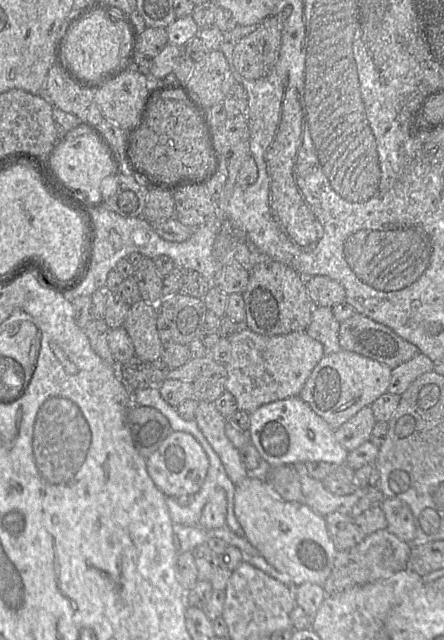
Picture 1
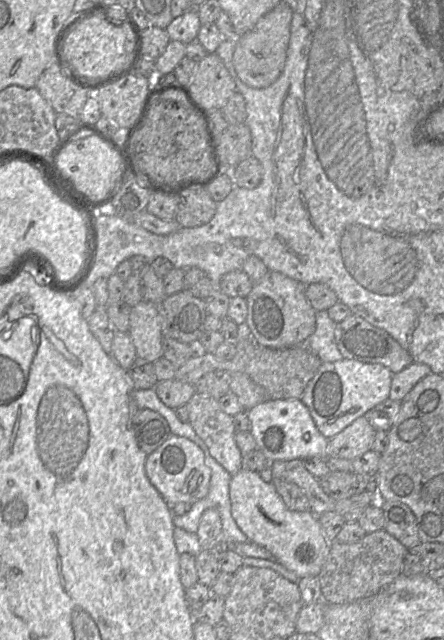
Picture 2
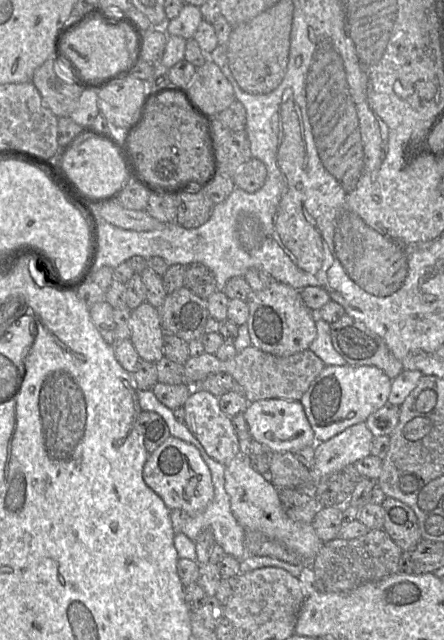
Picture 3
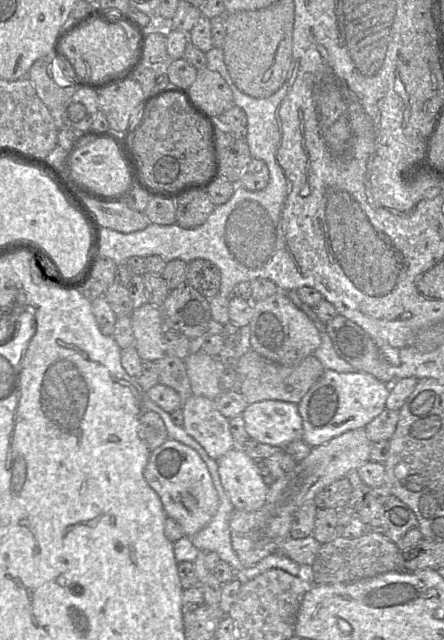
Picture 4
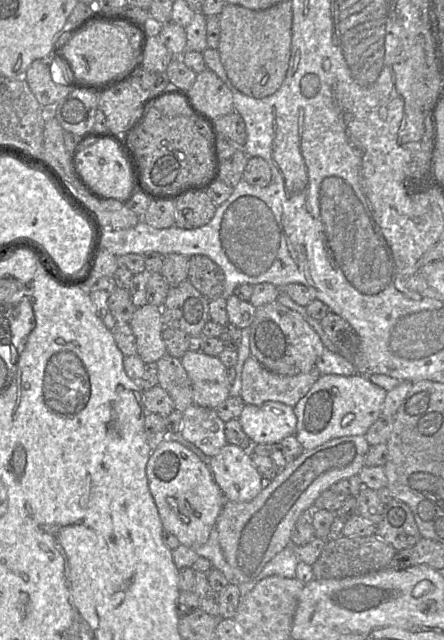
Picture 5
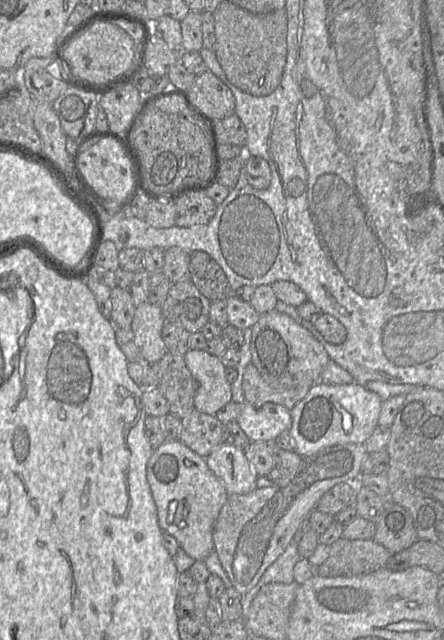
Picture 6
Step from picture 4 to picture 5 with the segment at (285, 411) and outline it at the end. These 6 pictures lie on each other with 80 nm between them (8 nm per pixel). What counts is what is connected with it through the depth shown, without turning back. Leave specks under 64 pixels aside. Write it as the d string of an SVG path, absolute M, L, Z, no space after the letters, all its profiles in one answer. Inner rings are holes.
M278 401L245 404L238 420L252 444L279 443L295 434L297 423L293 407Z

